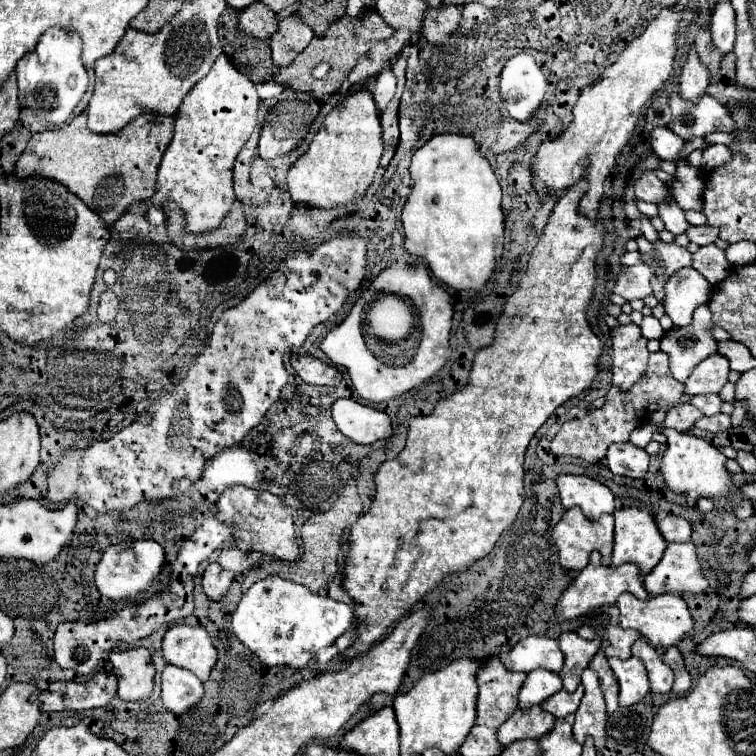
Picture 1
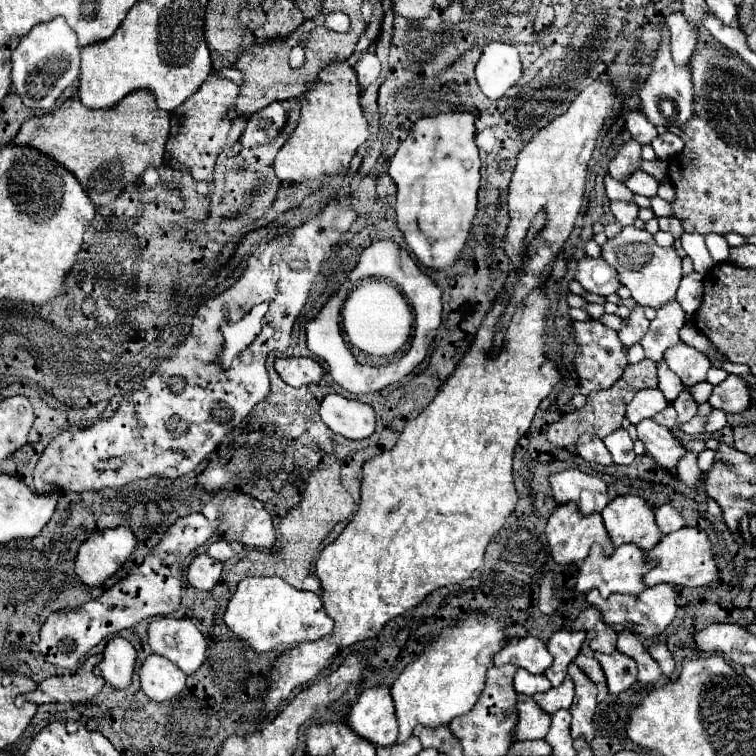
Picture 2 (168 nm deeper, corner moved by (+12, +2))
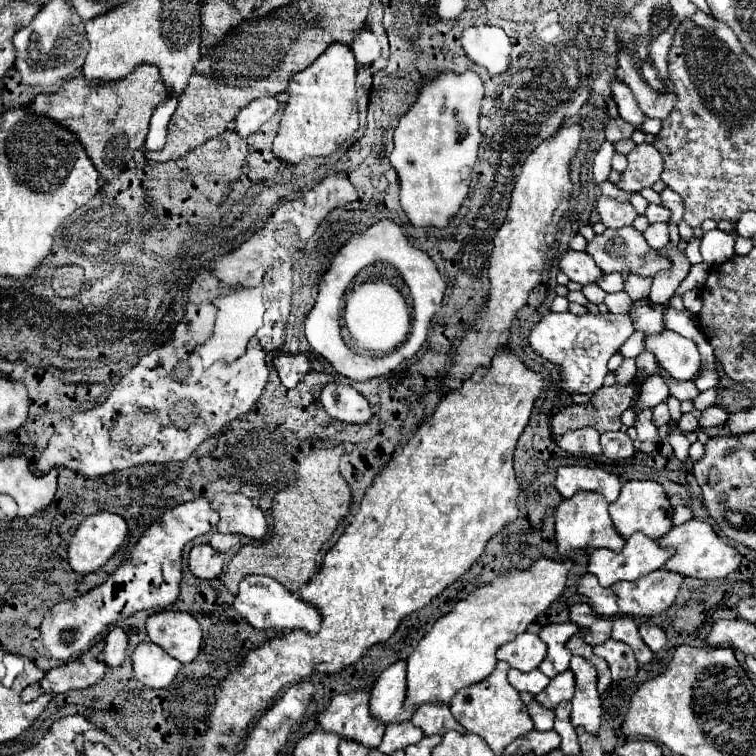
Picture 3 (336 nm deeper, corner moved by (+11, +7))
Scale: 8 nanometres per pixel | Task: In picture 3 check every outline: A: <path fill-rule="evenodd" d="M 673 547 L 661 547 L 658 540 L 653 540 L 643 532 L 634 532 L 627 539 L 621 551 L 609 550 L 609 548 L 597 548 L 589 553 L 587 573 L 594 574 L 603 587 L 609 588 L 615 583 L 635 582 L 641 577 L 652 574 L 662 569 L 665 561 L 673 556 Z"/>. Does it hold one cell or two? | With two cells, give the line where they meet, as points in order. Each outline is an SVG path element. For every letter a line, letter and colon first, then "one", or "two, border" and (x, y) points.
A: one

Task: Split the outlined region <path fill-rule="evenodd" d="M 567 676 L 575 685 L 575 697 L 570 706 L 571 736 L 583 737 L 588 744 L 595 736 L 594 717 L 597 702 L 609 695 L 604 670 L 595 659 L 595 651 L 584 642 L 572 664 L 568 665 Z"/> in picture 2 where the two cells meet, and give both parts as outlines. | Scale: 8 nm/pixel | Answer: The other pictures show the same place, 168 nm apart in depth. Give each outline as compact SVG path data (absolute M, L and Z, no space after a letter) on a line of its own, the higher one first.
M584 642L580 652L574 659L574 664L583 671L593 683L597 685L597 702L601 702L609 695L609 689L606 682L604 670L602 670L599 661L595 659L595 651L589 647L589 642Z
M574 662L568 665L567 676L575 685L575 697L570 706L571 736L583 737L588 744L595 736L594 717L597 709L597 685Z

